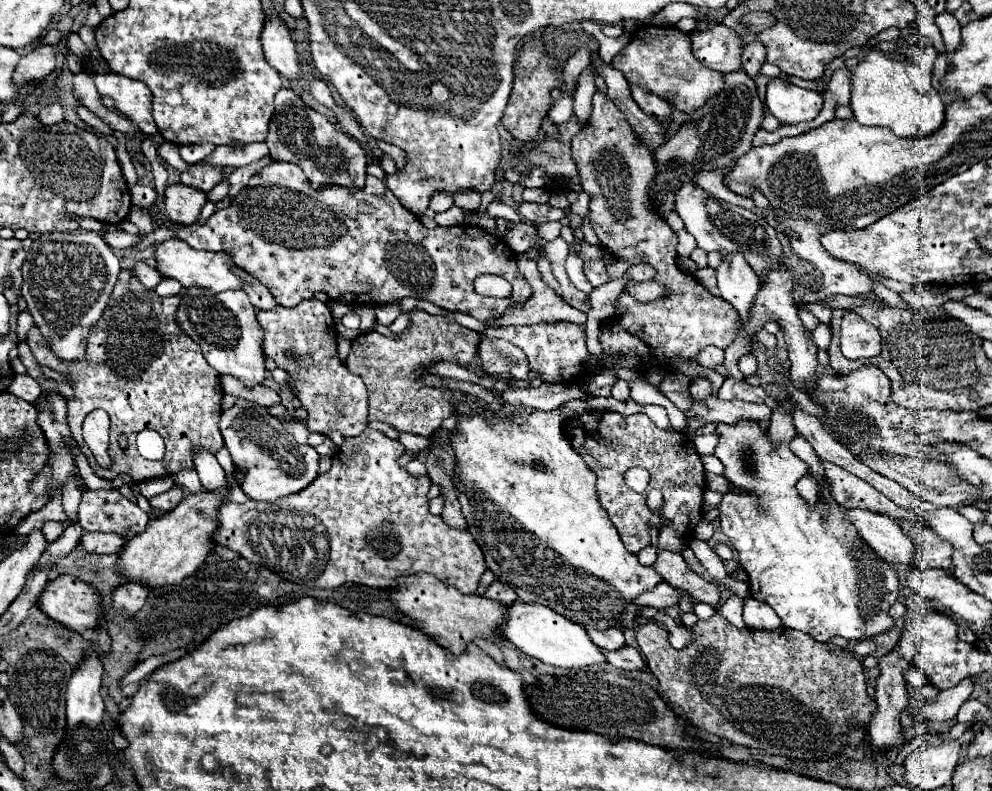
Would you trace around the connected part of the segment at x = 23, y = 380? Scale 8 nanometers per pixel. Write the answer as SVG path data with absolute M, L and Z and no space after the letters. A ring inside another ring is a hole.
M16 375L14 377L14 381L12 381L12 385L8 387L8 391L10 393L14 393L16 397L20 397L24 401L30 401L30 403L34 403L36 399L38 399L38 395L40 395L40 385L30 377L30 375Z

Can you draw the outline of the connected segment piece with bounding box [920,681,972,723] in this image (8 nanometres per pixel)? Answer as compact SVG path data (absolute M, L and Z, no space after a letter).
M960 681L952 689L940 691L934 699L926 701L920 707L920 715L924 721L952 721L960 709L960 705L970 697L972 693L972 681Z

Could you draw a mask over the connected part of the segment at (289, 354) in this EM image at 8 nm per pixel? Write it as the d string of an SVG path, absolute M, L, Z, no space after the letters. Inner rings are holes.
M308 299L292 309L278 305L272 311L258 311L258 323L264 329L264 353L268 357L272 357L278 363L278 367L296 375L292 391L308 411L306 427L314 433L324 433L324 435L328 435L330 431L340 431L344 437L360 435L368 427L366 387L364 387L364 381L360 381L360 377L348 373L346 365L338 359L336 327L334 327L334 319L332 319L332 313L326 307L326 303L322 303L318 299Z

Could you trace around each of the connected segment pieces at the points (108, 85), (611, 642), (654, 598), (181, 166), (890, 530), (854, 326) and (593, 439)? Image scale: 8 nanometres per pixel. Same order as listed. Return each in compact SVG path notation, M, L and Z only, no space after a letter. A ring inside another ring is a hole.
M106 73L96 75L96 89L102 95L112 97L114 107L120 113L128 115L130 121L138 125L144 135L152 135L158 131L152 117L152 93L142 81L118 73Z
M588 629L588 635L592 635L592 639L596 639L598 645L608 651L618 651L626 645L624 633L620 629L610 629L608 633L596 633L596 629Z
M666 581L658 583L656 589L640 595L640 603L644 607L656 607L656 609L666 609L666 607L672 607L674 603L682 601L682 595L678 589L674 589L672 585L668 585Z
M164 141L158 148L158 154L167 164L181 173L187 171L190 167L190 165L181 158L178 145Z
M838 505L844 511L844 521L854 525L858 531L858 537L886 563L892 565L910 565L916 559L916 547L912 545L912 539L906 537L900 529L900 525L886 517L876 515L866 509L848 509L844 505Z
M848 311L842 317L840 347L846 359L876 357L882 351L880 333L876 331L876 327L868 325L856 311Z
M608 411L608 413L582 413L568 417L568 437L570 445L584 455L584 461L598 477L598 501L610 513L612 523L616 525L624 545L628 551L638 553L640 549L648 547L650 533L648 525L660 527L662 517L668 517L676 527L688 531L688 541L692 539L692 531L696 523L702 519L702 495L706 489L704 481L704 467L700 461L700 455L694 449L694 443L688 435L676 433L676 431L662 431L658 429L644 413L624 417L626 427L620 427L622 415ZM630 467L644 467L650 473L648 491L658 489L664 495L664 505L660 513L654 513L646 505L646 495L632 491L624 483L624 473Z

